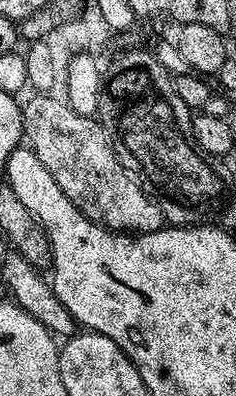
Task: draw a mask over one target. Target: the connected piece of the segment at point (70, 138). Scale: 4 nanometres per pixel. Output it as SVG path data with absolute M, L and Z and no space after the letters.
M44 93L33 94L32 99L23 104L24 134L31 150L42 165L49 170L58 187L62 189L68 200L83 213L92 223L108 228L117 233L156 232L164 225L161 204L154 200L145 190L143 184L128 173L122 165L111 136L105 131L101 122L93 116L78 114L63 98Z

